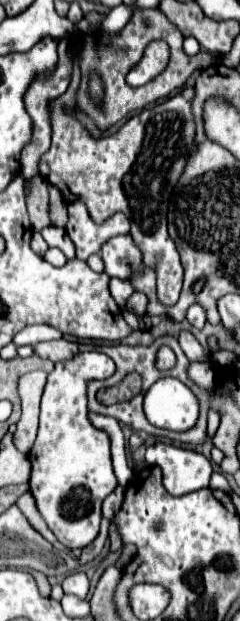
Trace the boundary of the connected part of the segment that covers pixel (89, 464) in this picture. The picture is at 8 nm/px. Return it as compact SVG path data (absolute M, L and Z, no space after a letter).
M82 352L68 362L56 362L54 370L48 374L48 382L42 396L42 412L40 412L40 428L34 442L32 452L28 454L32 462L32 476L30 476L30 492L36 498L36 506L44 516L46 524L54 532L60 544L70 550L86 548L100 530L100 506L102 500L116 488L116 476L112 472L110 460L110 438L104 430L98 430L86 408L86 380L96 378L110 378L116 372L116 364L104 352Z

